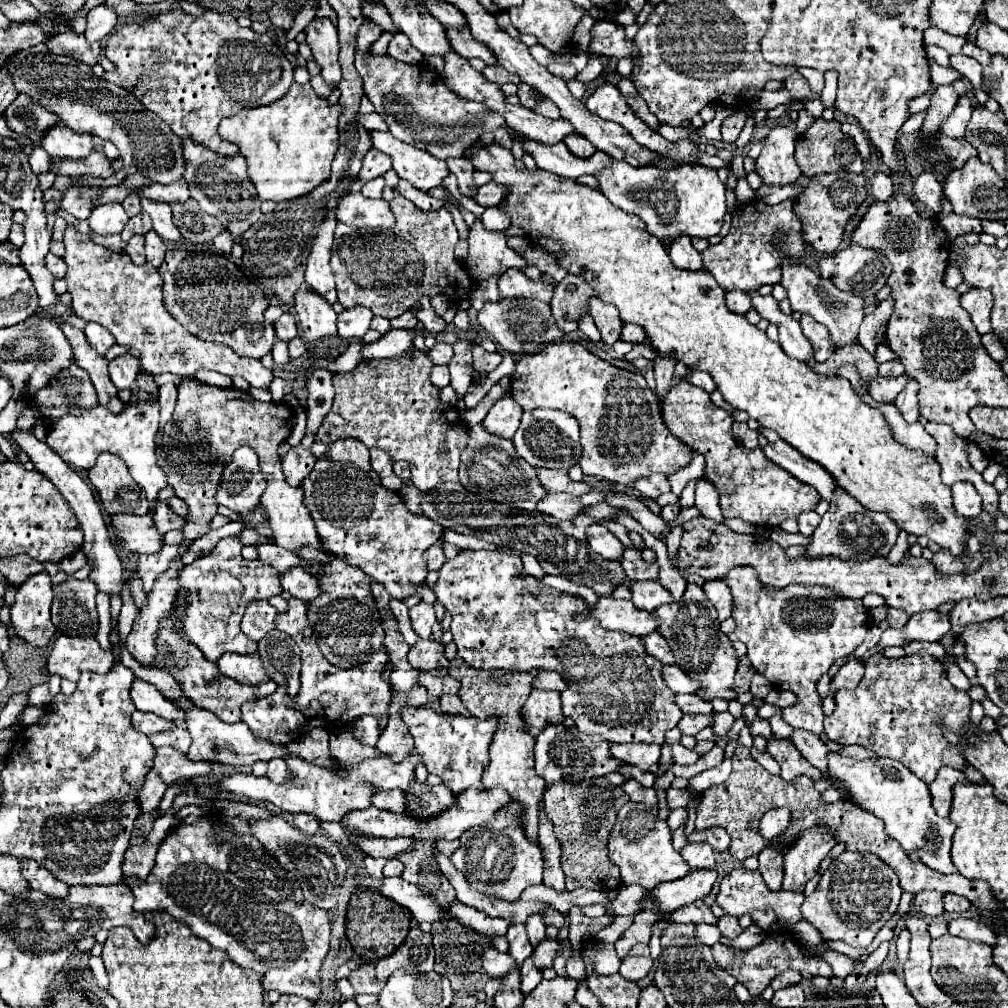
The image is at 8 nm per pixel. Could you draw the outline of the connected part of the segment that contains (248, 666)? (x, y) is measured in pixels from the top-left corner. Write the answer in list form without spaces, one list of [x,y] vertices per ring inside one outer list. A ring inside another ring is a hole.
[[[227,653],[219,661],[219,671],[225,673],[227,677],[243,683],[243,685],[261,685],[267,681],[267,673],[261,667],[259,655],[237,655],[237,653]]]

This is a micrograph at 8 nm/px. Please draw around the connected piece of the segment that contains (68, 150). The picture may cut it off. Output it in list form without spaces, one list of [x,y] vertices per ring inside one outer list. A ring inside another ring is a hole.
[[[63,123],[53,125],[41,135],[41,147],[51,157],[87,157],[93,151],[93,137],[87,133],[75,133]]]

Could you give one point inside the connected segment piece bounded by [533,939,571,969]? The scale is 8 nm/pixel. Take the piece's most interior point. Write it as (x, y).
(543, 956)

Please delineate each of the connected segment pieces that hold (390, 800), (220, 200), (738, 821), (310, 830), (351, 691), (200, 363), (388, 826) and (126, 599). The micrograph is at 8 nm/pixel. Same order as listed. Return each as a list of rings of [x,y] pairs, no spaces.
[[[383,791],[383,793],[375,793],[375,801],[373,805],[377,809],[385,809],[385,811],[403,811],[405,809],[405,797],[403,791]]]
[[[191,137],[183,139],[183,161],[185,161],[185,173],[183,179],[189,185],[191,197],[199,203],[199,207],[217,217],[225,229],[229,229],[235,235],[243,235],[245,229],[249,229],[255,221],[261,217],[261,201],[255,193],[255,187],[251,185],[251,179],[247,177],[247,163],[243,157],[223,157],[219,153],[209,151],[203,145],[197,145]]]
[[[739,745],[733,753],[733,771],[729,779],[721,785],[713,785],[705,789],[699,795],[697,805],[697,819],[695,819],[695,831],[707,831],[711,827],[723,827],[731,837],[729,853],[735,859],[747,859],[751,855],[759,855],[763,847],[773,847],[767,843],[767,839],[759,833],[759,821],[769,809],[787,807],[791,811],[791,823],[783,833],[779,833],[779,845],[787,845],[803,837],[805,831],[825,825],[837,843],[845,845],[845,851],[857,851],[857,853],[875,853],[881,861],[885,861],[895,875],[899,877],[899,885],[907,893],[921,893],[925,889],[939,891],[939,893],[957,893],[967,897],[971,903],[979,905],[981,909],[997,909],[1003,905],[991,897],[991,889],[985,881],[967,881],[961,873],[941,875],[929,867],[925,867],[921,861],[911,861],[903,849],[899,849],[899,843],[887,837],[883,829],[883,821],[877,819],[873,813],[853,805],[851,801],[837,801],[837,803],[823,803],[819,791],[813,787],[813,781],[809,777],[795,777],[793,781],[783,781],[779,775],[771,775],[765,771],[749,753],[747,747]]]
[[[305,813],[295,815],[295,821],[293,823],[295,823],[297,829],[301,829],[307,835],[315,835],[319,831],[319,821],[315,817],[311,817],[311,815],[305,815]]]
[[[291,597],[289,609],[285,613],[277,613],[275,627],[279,631],[289,633],[289,637],[301,649],[301,691],[295,699],[287,697],[287,691],[279,687],[273,695],[267,695],[257,701],[249,701],[241,705],[243,721],[253,729],[255,737],[261,737],[271,743],[285,743],[301,737],[313,727],[347,727],[359,715],[373,715],[381,729],[385,729],[389,719],[389,703],[391,703],[391,685],[381,679],[381,671],[389,661],[387,651],[379,649],[371,659],[355,669],[339,669],[331,665],[319,651],[319,647],[311,639],[311,629],[307,625],[307,607],[303,601]]]
[[[71,225],[65,233],[65,257],[63,261],[67,263],[67,273],[65,273],[65,283],[67,283],[67,291],[73,297],[73,311],[77,317],[85,319],[85,321],[93,321],[103,325],[113,337],[117,345],[127,345],[139,351],[139,365],[143,371],[151,373],[151,375],[161,375],[161,373],[175,373],[181,377],[193,377],[199,369],[211,369],[229,377],[243,377],[247,383],[251,383],[251,387],[263,387],[267,389],[271,379],[273,379],[273,371],[265,369],[261,365],[259,359],[249,359],[249,357],[239,357],[235,351],[231,351],[227,345],[223,343],[209,343],[203,341],[191,333],[187,333],[163,307],[163,295],[161,295],[161,285],[163,279],[159,277],[157,269],[149,263],[145,265],[135,265],[129,255],[125,251],[115,253],[109,251],[101,245],[95,245],[87,235],[77,233]]]
[[[493,787],[493,789],[485,789],[485,791],[477,791],[477,789],[467,789],[463,793],[459,793],[459,797],[455,799],[455,803],[431,817],[419,817],[413,813],[353,813],[351,821],[357,829],[351,829],[351,833],[357,835],[367,835],[367,837],[415,837],[415,839],[431,839],[431,841],[453,841],[459,839],[459,835],[463,831],[467,831],[473,825],[481,825],[493,819],[495,811],[499,811],[501,807],[505,807],[509,803],[507,791],[501,787]]]
[[[123,587],[121,599],[123,599],[123,607],[121,607],[121,615],[117,621],[117,637],[119,637],[119,643],[125,643],[127,635],[131,633],[137,609],[135,609],[135,603],[131,601],[131,593],[127,593],[127,587]]]

